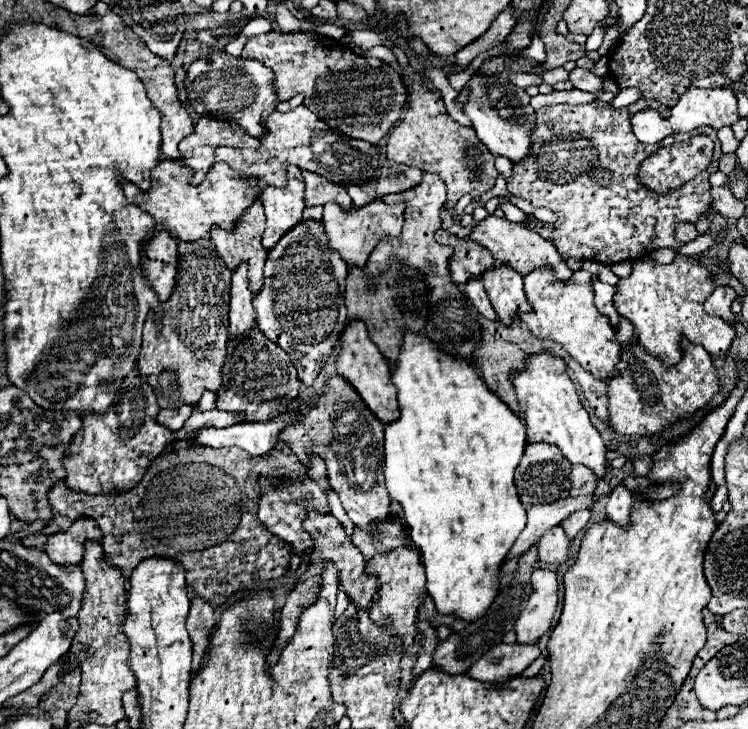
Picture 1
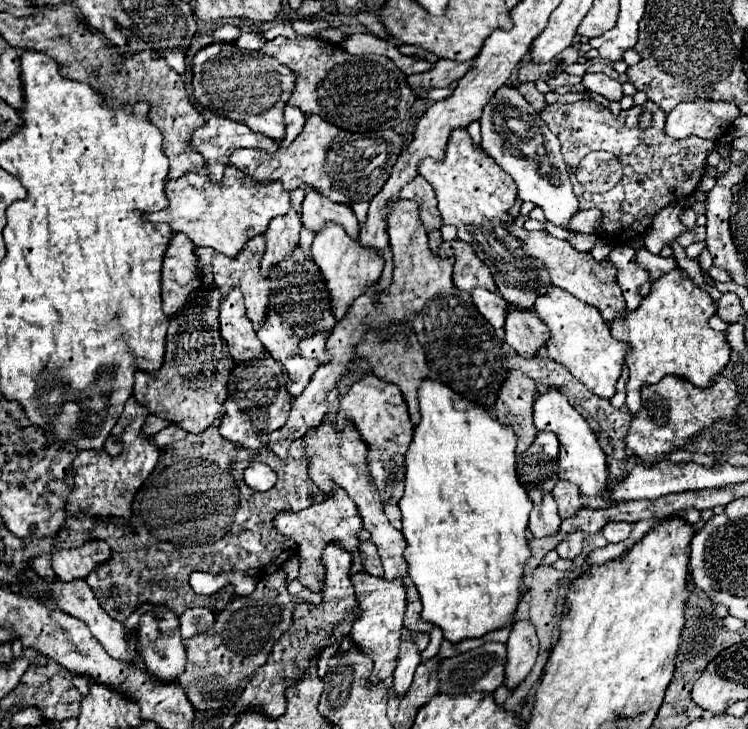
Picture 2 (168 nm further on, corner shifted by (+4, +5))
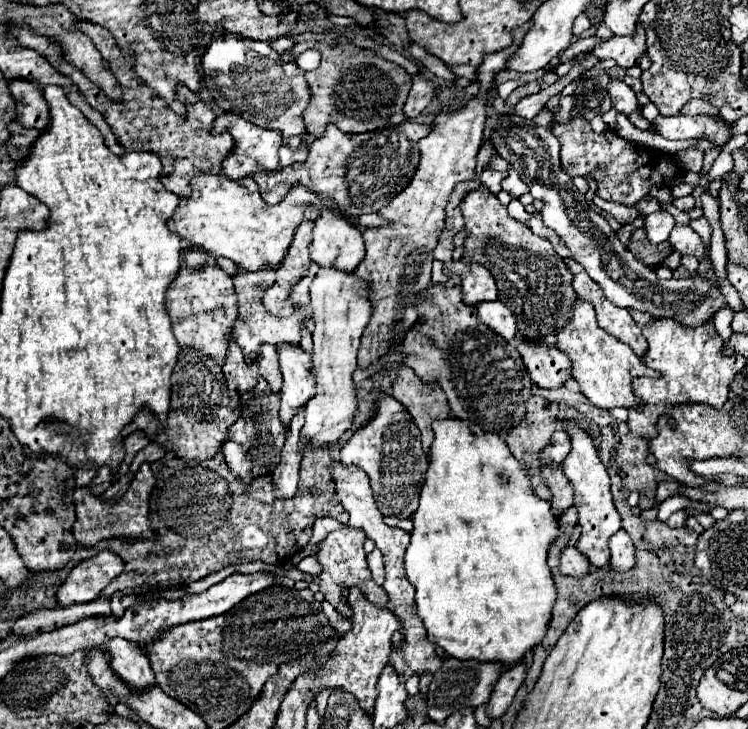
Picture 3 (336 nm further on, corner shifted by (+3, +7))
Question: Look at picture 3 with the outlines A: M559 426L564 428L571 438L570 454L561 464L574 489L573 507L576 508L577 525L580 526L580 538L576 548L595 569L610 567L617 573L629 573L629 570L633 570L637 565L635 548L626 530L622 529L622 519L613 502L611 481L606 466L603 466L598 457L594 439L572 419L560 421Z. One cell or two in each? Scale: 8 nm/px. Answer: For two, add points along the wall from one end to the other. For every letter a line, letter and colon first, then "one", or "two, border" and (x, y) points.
A: two, border (621, 529), (618, 529), (608, 539), (609, 566)

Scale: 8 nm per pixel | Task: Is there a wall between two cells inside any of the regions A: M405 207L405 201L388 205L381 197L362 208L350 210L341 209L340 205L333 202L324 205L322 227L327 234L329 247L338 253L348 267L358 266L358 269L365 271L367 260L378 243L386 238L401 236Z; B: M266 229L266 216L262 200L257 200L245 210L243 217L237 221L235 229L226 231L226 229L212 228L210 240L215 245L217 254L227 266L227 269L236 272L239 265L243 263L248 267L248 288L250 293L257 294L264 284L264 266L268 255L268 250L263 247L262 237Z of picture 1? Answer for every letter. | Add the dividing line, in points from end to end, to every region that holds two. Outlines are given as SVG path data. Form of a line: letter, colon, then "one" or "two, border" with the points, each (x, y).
A: one
B: one

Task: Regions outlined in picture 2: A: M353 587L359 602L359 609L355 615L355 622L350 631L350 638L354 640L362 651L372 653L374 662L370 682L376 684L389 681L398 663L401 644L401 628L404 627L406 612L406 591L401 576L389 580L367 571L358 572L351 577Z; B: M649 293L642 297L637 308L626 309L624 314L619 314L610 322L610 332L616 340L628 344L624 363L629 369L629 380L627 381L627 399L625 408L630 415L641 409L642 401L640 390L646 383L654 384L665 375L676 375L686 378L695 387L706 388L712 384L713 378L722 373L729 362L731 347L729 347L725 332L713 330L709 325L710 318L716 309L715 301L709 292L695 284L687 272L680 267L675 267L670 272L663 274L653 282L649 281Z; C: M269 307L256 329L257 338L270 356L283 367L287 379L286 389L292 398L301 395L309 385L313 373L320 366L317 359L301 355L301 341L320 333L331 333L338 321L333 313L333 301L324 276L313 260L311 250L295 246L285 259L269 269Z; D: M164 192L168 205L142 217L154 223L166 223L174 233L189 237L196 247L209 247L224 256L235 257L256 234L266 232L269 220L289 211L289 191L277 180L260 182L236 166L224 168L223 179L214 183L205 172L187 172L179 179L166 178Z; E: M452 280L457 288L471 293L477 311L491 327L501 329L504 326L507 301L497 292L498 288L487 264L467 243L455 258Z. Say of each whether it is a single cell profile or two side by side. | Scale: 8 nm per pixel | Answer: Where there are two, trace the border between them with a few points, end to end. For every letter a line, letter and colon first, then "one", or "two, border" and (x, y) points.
A: one
B: one
C: one
D: one
E: two, border (470, 291), (473, 287), (482, 286), (496, 292)

